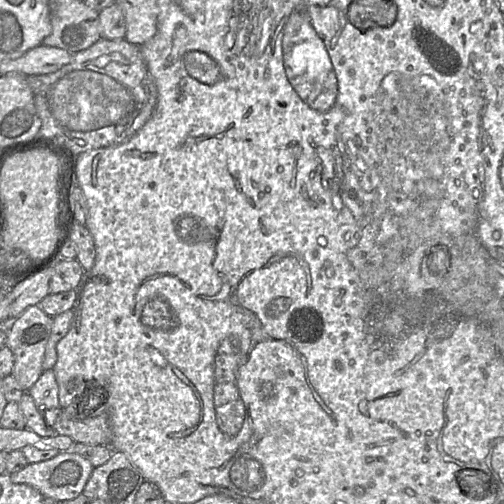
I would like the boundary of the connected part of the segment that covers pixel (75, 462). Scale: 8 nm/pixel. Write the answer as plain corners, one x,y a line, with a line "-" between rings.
61,451
55,457
37,463
29,463
22,470
9,474
16,484
27,484
42,495
56,502
72,500
83,493
94,467
81,455
69,451

